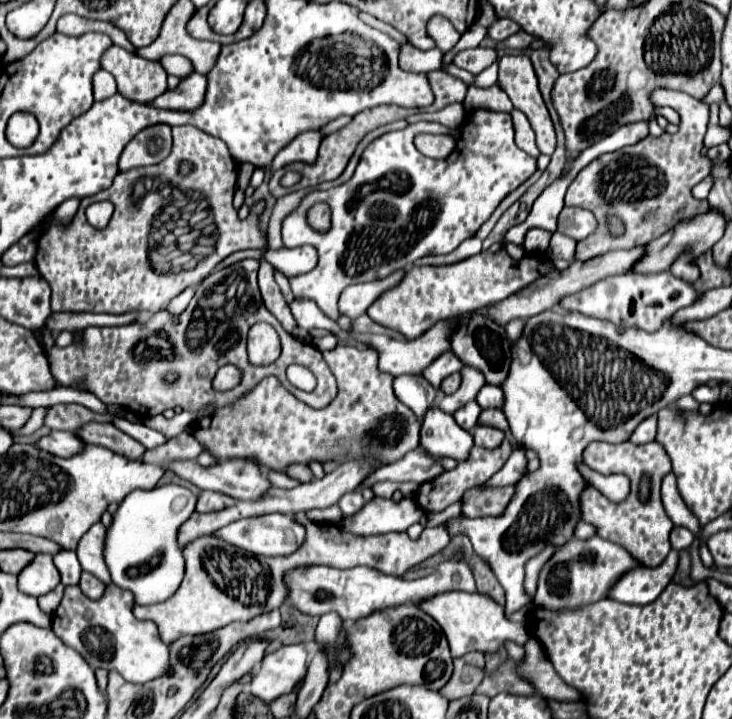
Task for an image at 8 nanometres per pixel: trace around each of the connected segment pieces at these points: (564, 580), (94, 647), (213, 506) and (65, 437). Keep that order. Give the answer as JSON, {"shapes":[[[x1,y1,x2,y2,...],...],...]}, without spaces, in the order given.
{"shapes":[[[601,536,589,540,569,540,565,548,557,548,555,556,543,566,539,576,539,588,535,596,535,606,551,612,557,610,575,610,607,598,607,592,633,568,639,568,641,562,633,558,623,546,617,546]],[[109,584,99,600,89,600,79,586,65,588,65,596,53,616,53,632,73,650,77,650,87,664,107,670,117,670,127,682,145,684,173,672,169,662,169,648,159,638,157,624,151,620,137,620,133,616,135,596,129,590]],[[201,492,199,494,199,502,197,502,197,510,199,512,219,512,225,508,235,506,237,500,233,500,231,496,225,496,221,492]],[[51,432,39,440,39,448,61,458,71,458,85,450,85,442,73,432]]]}

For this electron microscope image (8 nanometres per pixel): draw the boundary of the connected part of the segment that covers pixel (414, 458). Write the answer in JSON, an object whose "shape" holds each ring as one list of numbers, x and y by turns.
{"shape":[[417,448,405,456,405,460,399,460,397,464,387,464,375,468,363,484,357,488,359,492,363,488,371,488,377,482,395,482,395,484,405,484,405,482,415,482,423,484,425,480,433,480,433,476,439,476,443,468,437,464,437,458,427,456,423,448]]}

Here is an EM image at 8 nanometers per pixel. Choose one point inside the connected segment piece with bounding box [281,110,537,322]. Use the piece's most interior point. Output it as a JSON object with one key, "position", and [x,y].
{"position":[399,206]}

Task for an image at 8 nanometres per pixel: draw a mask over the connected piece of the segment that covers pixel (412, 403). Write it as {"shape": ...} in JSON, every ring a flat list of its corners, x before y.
{"shape":[[397,376,393,390,395,396,409,406,419,420,423,420,427,410,433,408,437,400,437,390,423,376]]}

